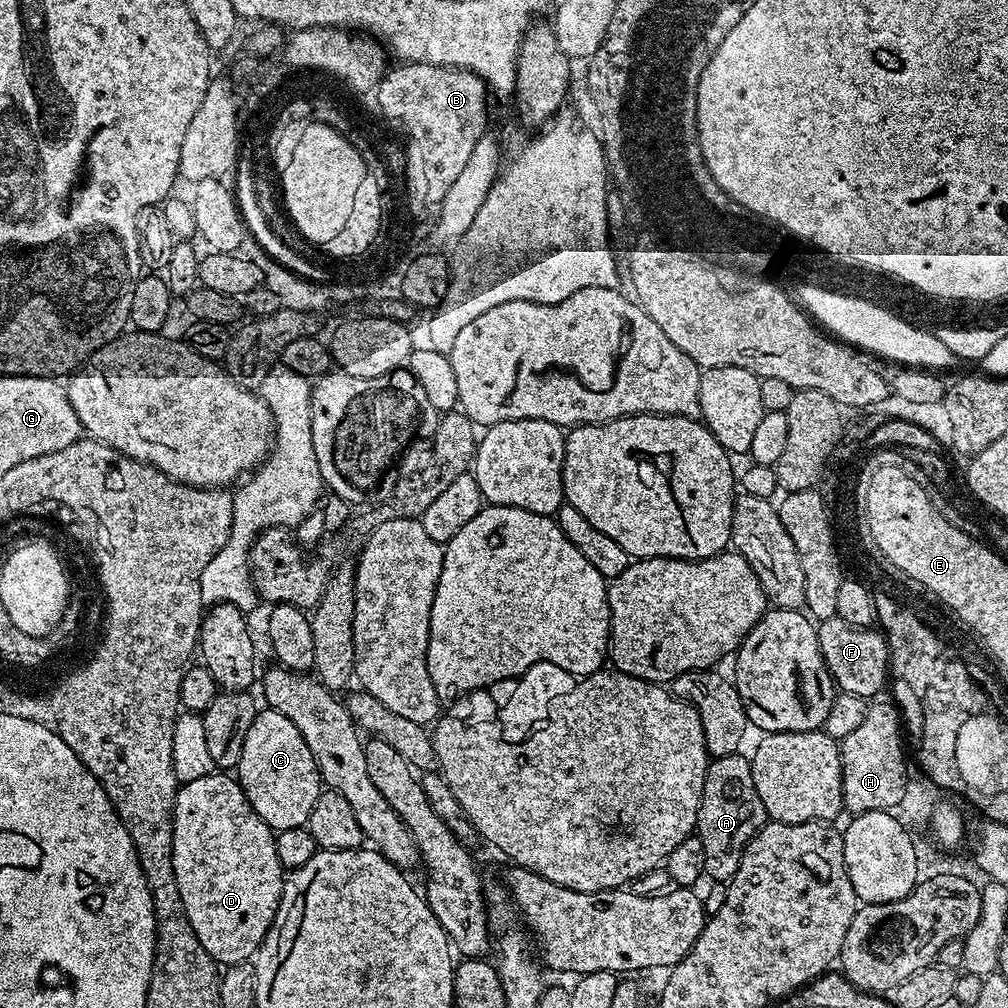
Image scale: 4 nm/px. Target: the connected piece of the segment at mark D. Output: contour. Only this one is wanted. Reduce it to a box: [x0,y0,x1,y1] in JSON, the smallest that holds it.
[174,774,286,966]

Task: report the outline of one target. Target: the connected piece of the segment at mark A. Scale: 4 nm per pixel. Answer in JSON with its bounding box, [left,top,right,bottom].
[695,751,768,882]

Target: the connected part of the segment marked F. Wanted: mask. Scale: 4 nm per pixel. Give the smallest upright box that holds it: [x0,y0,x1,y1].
[816,616,890,698]

